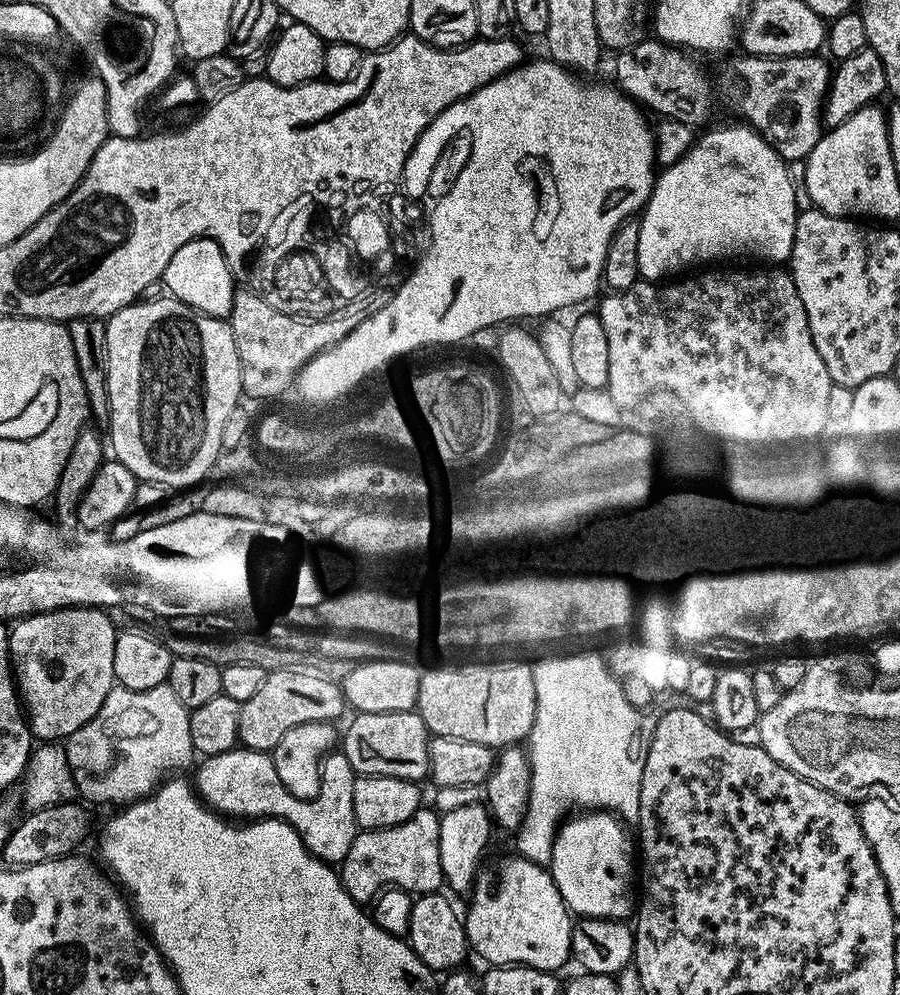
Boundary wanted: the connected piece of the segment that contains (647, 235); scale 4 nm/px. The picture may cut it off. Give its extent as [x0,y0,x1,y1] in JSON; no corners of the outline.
[638,122,798,282]

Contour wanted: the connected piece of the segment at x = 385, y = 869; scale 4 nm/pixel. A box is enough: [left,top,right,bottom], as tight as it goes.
[338,806,445,906]

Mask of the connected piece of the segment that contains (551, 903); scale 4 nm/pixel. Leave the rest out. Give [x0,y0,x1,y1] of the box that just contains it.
[463,854,574,973]

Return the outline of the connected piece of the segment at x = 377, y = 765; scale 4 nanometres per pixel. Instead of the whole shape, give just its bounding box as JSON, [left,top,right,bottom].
[342,712,430,782]

